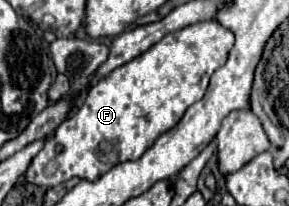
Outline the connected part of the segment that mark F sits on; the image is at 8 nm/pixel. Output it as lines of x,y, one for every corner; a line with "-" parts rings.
213,19
199,21
165,35
159,43
149,47
145,53
117,67
109,77
101,79
95,87
89,89
81,109
75,111
71,117
67,117
55,129
53,139
49,137
45,143
45,149
31,161
25,173
25,181
39,187
55,187
71,177
93,181
101,173
105,173
105,169
111,169
117,163
141,157
141,153
145,153
145,149
149,149
159,135
163,135
165,131
169,131
171,127
179,123
187,107
203,99
209,85
209,77
213,75
215,69
225,65
227,55
233,49
233,43
235,43
233,33

